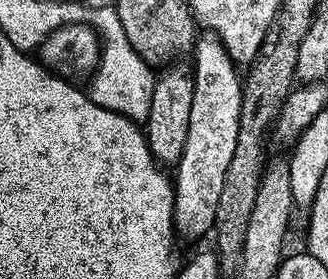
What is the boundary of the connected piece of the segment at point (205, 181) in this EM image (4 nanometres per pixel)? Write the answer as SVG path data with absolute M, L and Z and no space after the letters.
M215 37L197 38L190 52L190 70L192 72L192 88L194 103L190 105L190 125L186 129L186 149L182 149L180 162L175 164L174 171L174 213L172 221L177 236L196 239L213 230L218 213L218 200L222 197L222 184L226 182L226 169L230 169L230 161L234 157L234 145L238 145L238 121L244 85L237 64L233 63L219 39Z

